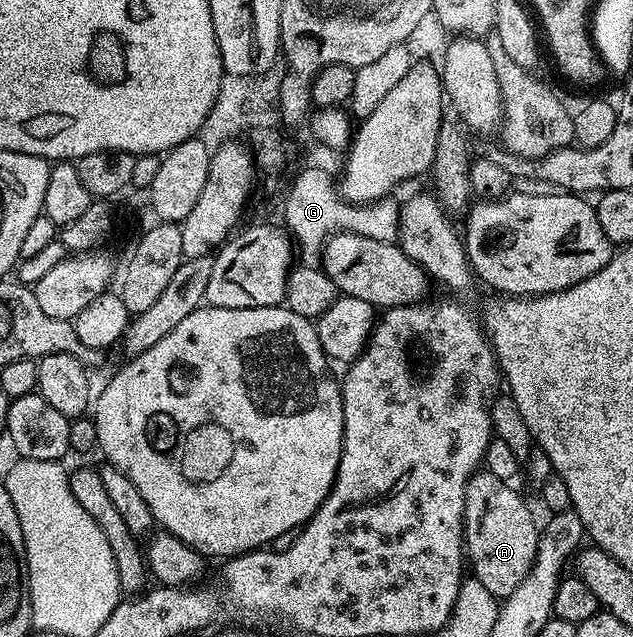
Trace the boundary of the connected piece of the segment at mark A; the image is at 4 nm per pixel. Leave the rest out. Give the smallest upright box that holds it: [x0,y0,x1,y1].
[464,468,540,600]

